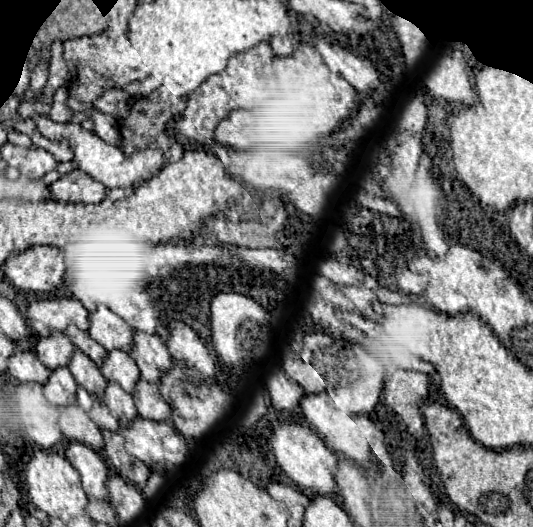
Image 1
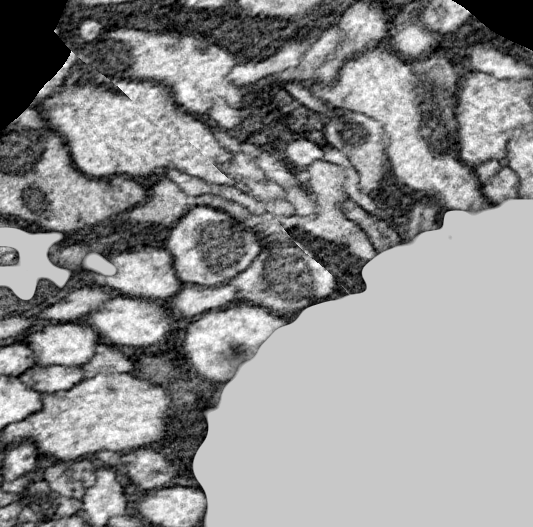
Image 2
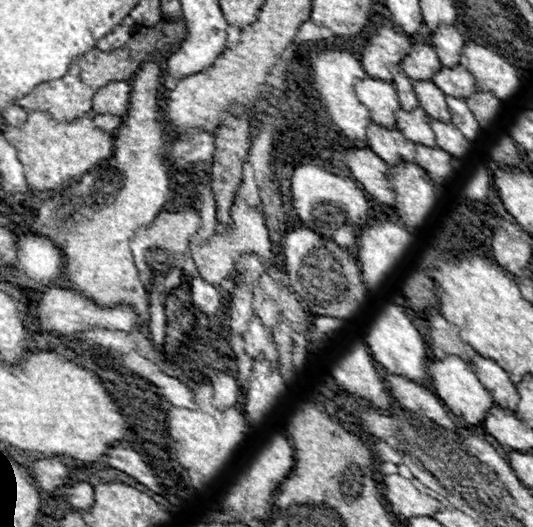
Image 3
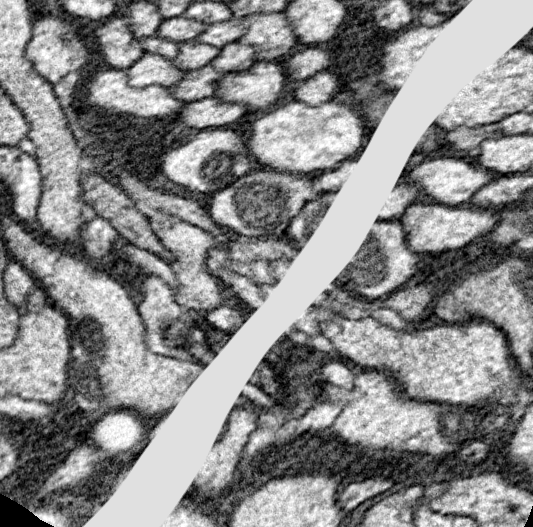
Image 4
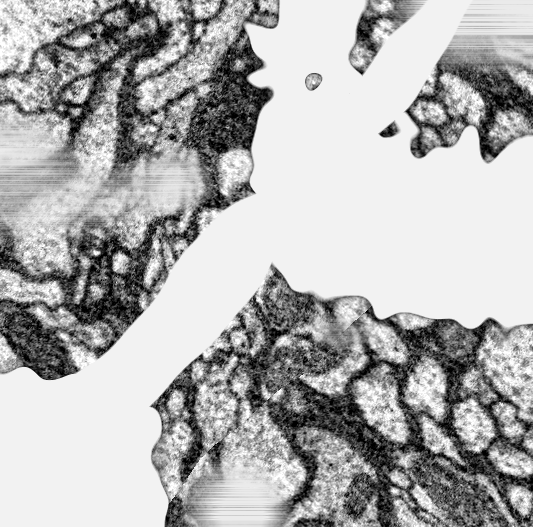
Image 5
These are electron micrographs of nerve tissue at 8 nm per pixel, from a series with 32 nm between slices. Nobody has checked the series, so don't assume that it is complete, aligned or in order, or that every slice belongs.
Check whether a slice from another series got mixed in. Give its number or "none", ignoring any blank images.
none

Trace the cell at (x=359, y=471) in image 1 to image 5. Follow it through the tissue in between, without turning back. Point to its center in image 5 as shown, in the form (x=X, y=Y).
(x=434, y=438)

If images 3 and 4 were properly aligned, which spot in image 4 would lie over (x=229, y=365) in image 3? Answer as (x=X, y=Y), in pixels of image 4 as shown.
(x=318, y=357)

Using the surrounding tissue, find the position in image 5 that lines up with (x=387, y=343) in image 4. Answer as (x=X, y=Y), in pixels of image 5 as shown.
(x=220, y=426)

